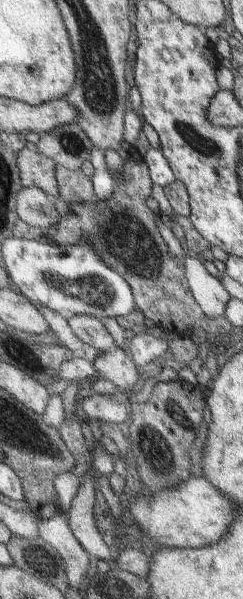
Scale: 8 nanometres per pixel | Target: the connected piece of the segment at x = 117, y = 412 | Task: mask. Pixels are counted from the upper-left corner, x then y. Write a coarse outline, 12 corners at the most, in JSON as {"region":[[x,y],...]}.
{"region":[[90,393],[77,406],[87,418],[125,425],[130,408]]}

